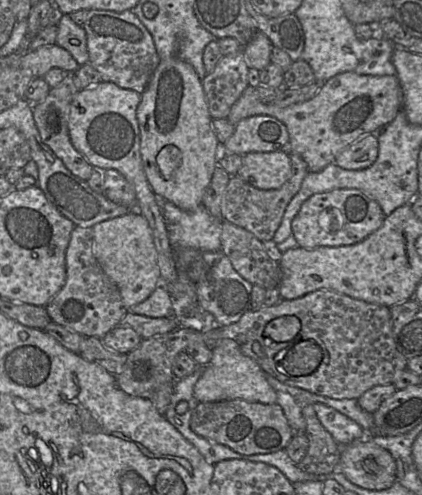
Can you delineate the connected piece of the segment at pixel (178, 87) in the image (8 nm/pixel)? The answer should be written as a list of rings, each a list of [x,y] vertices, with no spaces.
[[[179,59],[160,60],[153,76],[142,93],[137,108],[140,129],[140,151],[143,168],[153,192],[163,201],[173,203],[184,211],[194,211],[202,205],[202,198],[218,165],[221,145],[212,126],[202,81],[193,66]]]

